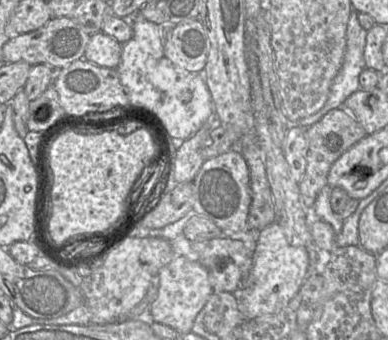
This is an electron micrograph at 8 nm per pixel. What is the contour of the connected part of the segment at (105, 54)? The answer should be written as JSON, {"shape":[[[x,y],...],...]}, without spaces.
{"shape":[[[102,31],[91,34],[84,59],[101,67],[116,68],[121,59],[122,44]]]}

